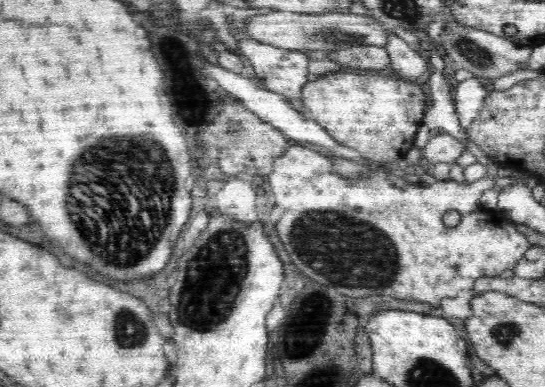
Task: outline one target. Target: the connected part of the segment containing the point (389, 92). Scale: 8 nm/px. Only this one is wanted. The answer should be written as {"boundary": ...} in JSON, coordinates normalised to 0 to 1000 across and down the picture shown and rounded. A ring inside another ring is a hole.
{"boundary":[[[628,176],[563,212],[554,225],[554,276],[563,297],[596,331],[622,372],[659,390],[659,401],[670,411],[723,421],[743,408],[758,380],[765,333],[772,328],[782,297],[783,251],[771,212],[730,207],[683,183],[668,189]]]}

